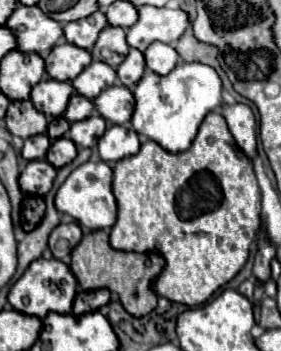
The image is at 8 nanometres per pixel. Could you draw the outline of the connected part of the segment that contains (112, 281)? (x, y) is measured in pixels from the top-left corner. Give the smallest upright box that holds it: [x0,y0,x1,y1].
[70,230,164,316]

